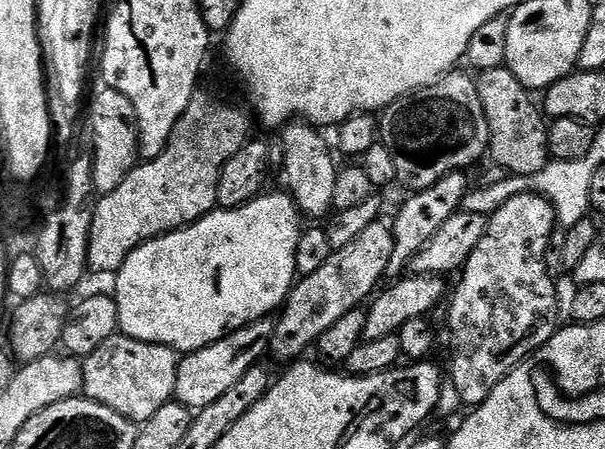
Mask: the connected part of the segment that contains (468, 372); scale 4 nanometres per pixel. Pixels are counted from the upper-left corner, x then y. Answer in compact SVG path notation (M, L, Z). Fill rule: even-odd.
M533 192L514 195L514 199L506 199L506 203L488 217L486 235L482 235L478 247L474 247L470 259L466 259L464 268L459 270L460 286L453 293L451 290L447 302L448 333L452 336L452 358L448 361L447 376L458 389L465 406L481 405L510 371L555 335L561 324L554 274L546 267L548 246L554 240L555 229L558 229L556 208L545 197Z

